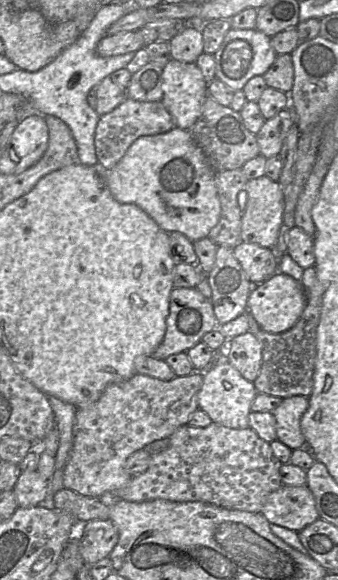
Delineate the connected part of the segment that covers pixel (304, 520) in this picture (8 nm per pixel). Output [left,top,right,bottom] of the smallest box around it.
[261,485,319,531]

